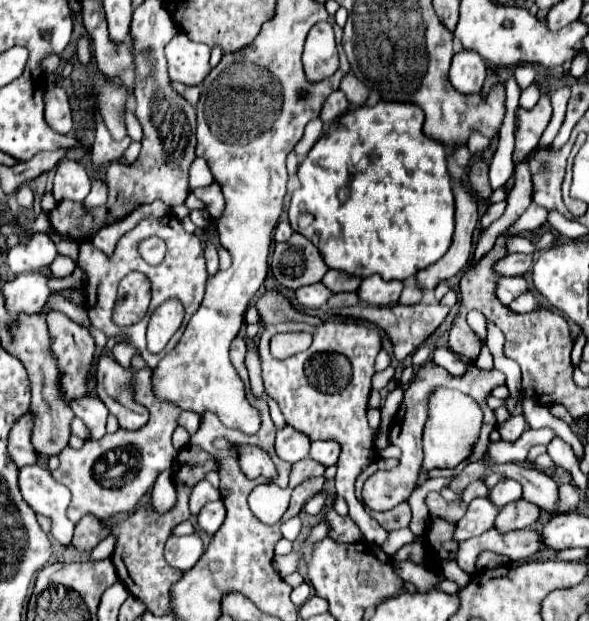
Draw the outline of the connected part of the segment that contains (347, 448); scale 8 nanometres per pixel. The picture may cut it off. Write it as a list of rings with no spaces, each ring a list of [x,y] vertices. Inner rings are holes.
[[[283,322],[283,324],[267,324],[265,332],[259,340],[259,354],[263,366],[265,392],[273,398],[287,424],[299,428],[309,440],[335,440],[341,446],[341,454],[337,462],[335,475],[336,494],[342,496],[349,509],[349,518],[361,526],[365,540],[381,544],[387,538],[387,532],[377,524],[375,518],[369,516],[363,502],[355,495],[355,481],[358,475],[373,462],[373,436],[375,430],[367,424],[367,398],[371,392],[371,376],[375,374],[375,356],[381,350],[381,338],[375,328],[363,324],[341,324],[341,322],[325,322],[321,326],[311,326],[305,322]],[[305,330],[313,336],[313,344],[309,350],[299,352],[287,360],[277,360],[269,352],[269,340],[277,332]]]

